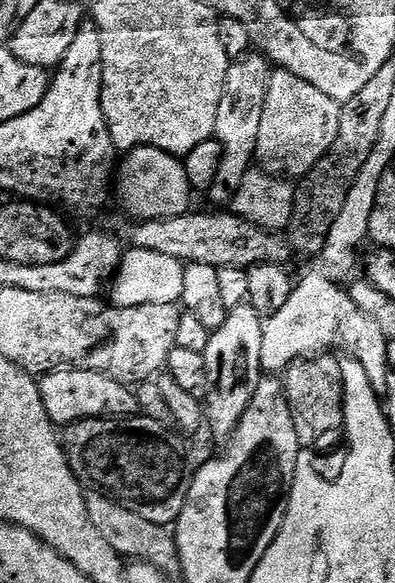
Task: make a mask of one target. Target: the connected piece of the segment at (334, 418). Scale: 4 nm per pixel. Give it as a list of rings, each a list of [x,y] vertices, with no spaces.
[[[323,355],[323,356],[315,356],[310,359],[299,359],[294,362],[287,368],[282,375],[282,382],[284,385],[284,396],[288,402],[288,408],[291,410],[291,417],[294,420],[294,431],[295,437],[298,439],[298,443],[303,450],[311,450],[315,448],[316,443],[320,442],[322,438],[326,435],[330,434],[334,429],[336,431],[341,430],[343,428],[344,423],[344,415],[343,415],[343,397],[344,397],[344,386],[342,385],[342,369],[339,360],[332,355]]]

